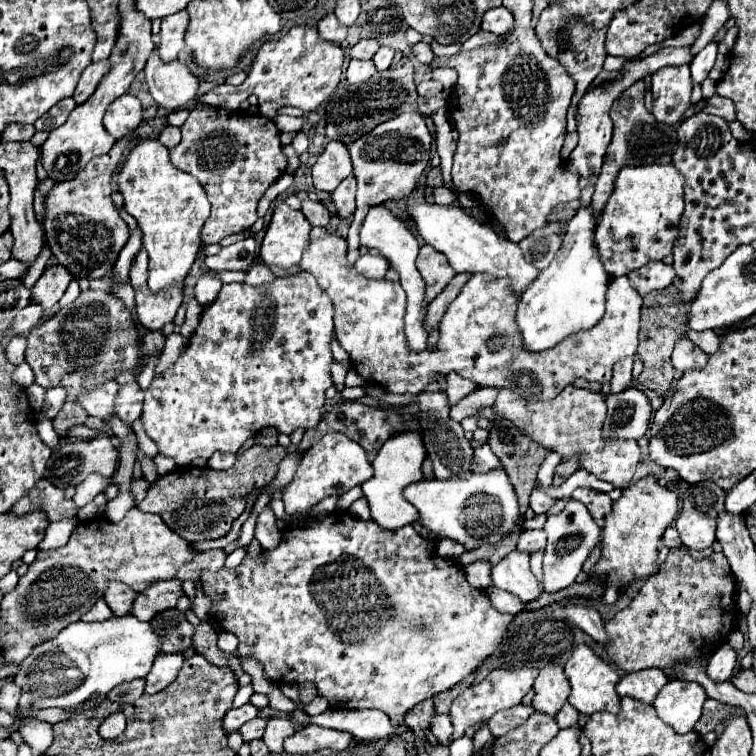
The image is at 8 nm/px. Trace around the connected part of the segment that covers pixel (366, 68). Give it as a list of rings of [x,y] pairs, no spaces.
[[[351,59],[345,75],[347,75],[347,81],[349,83],[363,83],[363,81],[371,79],[371,75],[375,71],[377,69],[375,69],[373,61],[357,61],[357,59]]]

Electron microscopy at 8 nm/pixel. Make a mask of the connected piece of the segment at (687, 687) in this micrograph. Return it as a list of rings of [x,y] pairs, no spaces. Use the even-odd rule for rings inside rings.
[[[669,681],[655,697],[653,707],[657,715],[671,725],[677,733],[689,733],[701,717],[703,703],[707,701],[705,689],[691,681]]]

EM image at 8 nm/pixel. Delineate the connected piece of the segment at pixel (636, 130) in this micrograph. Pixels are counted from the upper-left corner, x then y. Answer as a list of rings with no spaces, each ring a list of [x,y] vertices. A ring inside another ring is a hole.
[[[637,81],[625,93],[621,93],[621,97],[617,97],[617,101],[613,101],[613,107],[611,107],[613,139],[611,139],[611,145],[605,153],[603,169],[599,173],[595,193],[591,199],[595,217],[601,215],[601,209],[605,207],[609,195],[613,193],[613,183],[615,183],[615,177],[617,177],[621,167],[625,167],[625,165],[653,165],[653,163],[667,165],[667,163],[671,163],[671,157],[677,149],[675,127],[661,125],[655,121],[655,117],[643,105],[643,93],[645,93],[645,83],[644,81]]]

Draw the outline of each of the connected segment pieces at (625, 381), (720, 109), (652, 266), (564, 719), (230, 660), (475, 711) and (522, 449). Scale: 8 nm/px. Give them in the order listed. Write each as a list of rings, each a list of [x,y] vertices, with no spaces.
[[[625,357],[613,365],[613,377],[609,381],[611,393],[619,393],[629,387],[631,383],[631,369],[633,369],[633,357]]]
[[[713,95],[709,97],[709,103],[703,107],[703,111],[711,113],[711,115],[719,115],[725,121],[735,121],[735,105],[733,101],[721,97],[721,95]]]
[[[655,261],[643,265],[641,269],[631,271],[627,277],[639,295],[647,295],[651,291],[665,289],[667,285],[673,283],[673,267],[663,261]]]
[[[565,703],[565,705],[563,705],[563,709],[557,713],[555,721],[557,721],[557,725],[559,725],[561,729],[577,727],[577,725],[579,725],[579,711],[577,711],[573,705]]]
[[[201,621],[195,627],[193,649],[217,667],[231,667],[235,673],[241,671],[241,659],[237,655],[227,655],[217,647],[217,631],[209,621]]]
[[[523,667],[523,669],[495,669],[477,685],[467,687],[451,705],[449,717],[453,723],[453,739],[461,737],[465,733],[465,729],[469,725],[475,725],[479,721],[487,721],[493,713],[503,711],[503,709],[511,709],[515,705],[521,703],[521,699],[525,697],[525,693],[531,689],[533,679],[537,677],[537,669],[535,667]]]
[[[495,417],[491,421],[491,429],[489,429],[489,439],[487,439],[489,447],[493,449],[493,453],[499,457],[503,469],[507,471],[515,491],[517,491],[517,497],[519,497],[519,509],[521,509],[521,515],[525,515],[525,511],[529,509],[529,495],[533,491],[533,483],[535,483],[535,477],[537,477],[537,469],[543,461],[543,457],[547,455],[545,447],[537,445],[535,441],[531,441],[529,437],[525,437],[523,433],[517,431],[517,427],[509,421],[505,421],[503,417]]]

